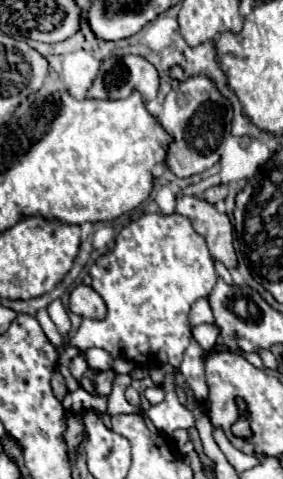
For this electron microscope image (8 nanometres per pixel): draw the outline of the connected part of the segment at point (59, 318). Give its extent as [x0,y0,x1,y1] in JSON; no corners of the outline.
[48,299,72,337]

